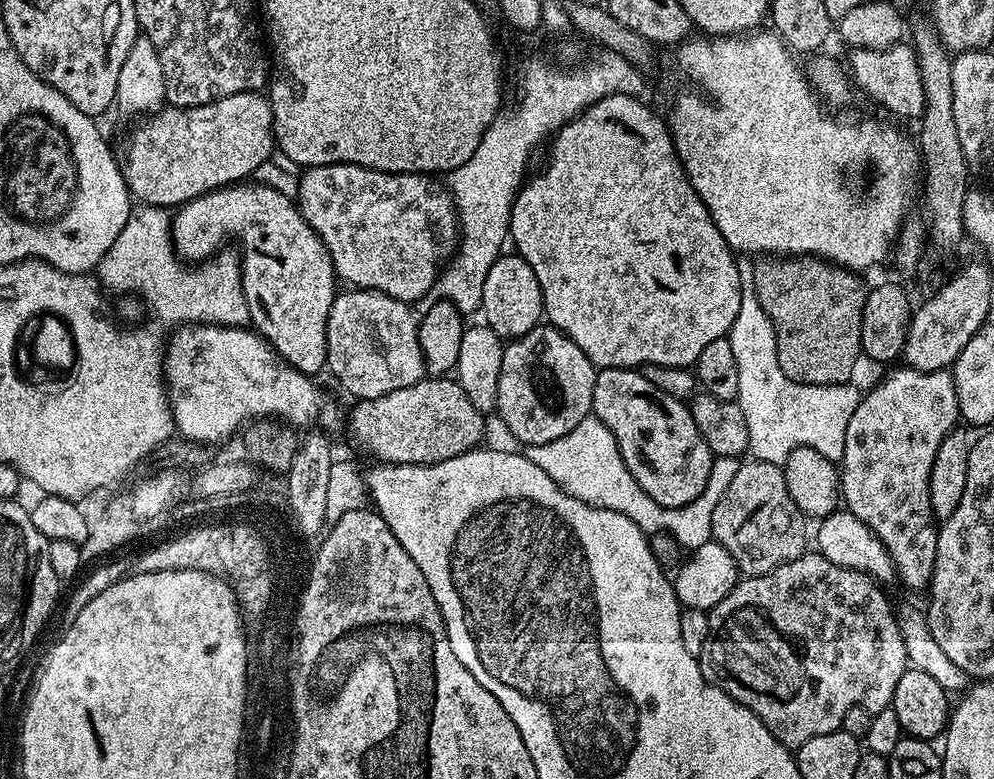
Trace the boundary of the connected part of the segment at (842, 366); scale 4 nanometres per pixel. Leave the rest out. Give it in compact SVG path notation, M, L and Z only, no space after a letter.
M794 256L791 258L760 258L755 261L754 290L758 294L758 302L762 302L762 310L770 318L776 335L778 346L778 366L782 366L782 374L799 384L812 384L827 388L829 384L846 384L853 379L852 371L856 368L856 359L861 359L860 339L862 338L862 310L866 306L869 285L863 284L857 273L849 272L847 268L839 268L837 264L829 264L827 260L821 260L819 256Z

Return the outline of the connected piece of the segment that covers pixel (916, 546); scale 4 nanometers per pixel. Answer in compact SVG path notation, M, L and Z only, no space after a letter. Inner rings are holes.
M900 366L897 372L892 372L888 380L881 382L877 388L865 391L861 395L854 414L850 414L850 422L846 426L846 446L842 458L838 461L840 492L842 493L842 504L847 511L852 512L854 518L860 519L881 540L882 546L889 552L893 565L896 568L896 575L899 583L904 583L908 588L927 589L932 571L934 570L934 554L936 553L936 534L938 531L937 521L930 510L930 466L934 466L934 454L938 454L938 446L942 446L942 438L946 438L953 428L957 427L960 420L958 410L958 394L954 386L954 378L951 371L923 372L914 370L907 366Z

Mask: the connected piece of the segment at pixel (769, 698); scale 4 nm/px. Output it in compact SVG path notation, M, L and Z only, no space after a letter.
M817 550L805 551L803 556L794 558L761 576L737 579L736 588L730 590L730 594L726 594L726 598L722 598L722 602L718 602L718 606L714 606L708 612L708 641L706 646L702 646L698 657L702 674L711 684L730 694L730 698L758 714L758 718L762 718L770 734L774 734L774 738L778 738L778 742L785 744L789 750L800 748L802 742L810 742L810 738L818 738L818 734L839 732L846 718L846 710L854 707L865 708L866 711L875 714L889 707L894 698L894 690L898 687L898 678L902 678L902 674L910 667L906 658L906 646L898 630L896 613L893 605L888 605L883 590L885 589L868 574L856 569L847 569L846 566L834 565Z

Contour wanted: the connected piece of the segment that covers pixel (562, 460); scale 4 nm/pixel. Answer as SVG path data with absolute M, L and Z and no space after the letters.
M594 414L582 418L570 434L562 434L562 438L554 438L554 442L527 445L526 455L534 466L550 474L550 478L554 478L556 485L566 494L595 508L626 514L626 518L630 518L630 522L637 524L646 534L668 533L684 550L697 548L712 540L714 506L718 506L722 494L726 494L726 486L730 486L741 466L737 457L715 457L706 490L702 490L694 502L681 508L663 508L650 498L650 494L646 494L646 490L642 490L642 486L638 486L638 482L634 482L634 474L626 470L616 436Z

